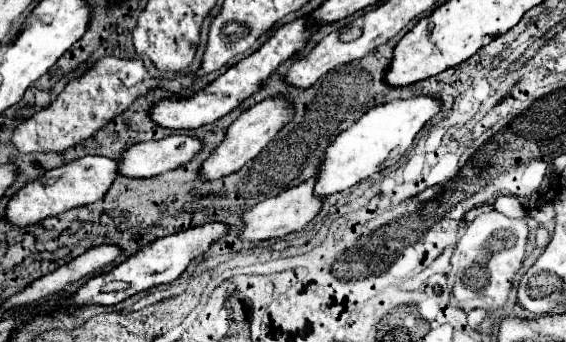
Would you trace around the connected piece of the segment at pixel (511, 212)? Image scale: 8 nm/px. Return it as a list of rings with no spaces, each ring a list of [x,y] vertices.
[[[497,197],[493,203],[493,209],[511,219],[521,219],[525,215],[525,209],[521,207],[521,203],[515,197]]]

